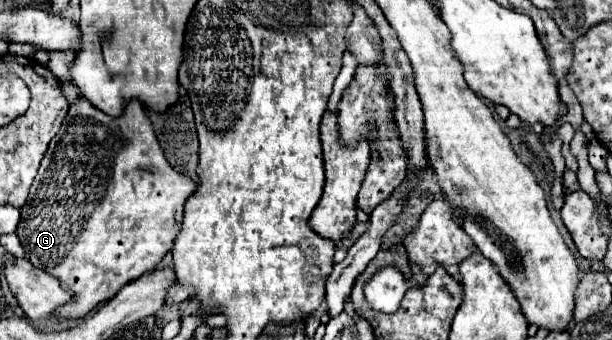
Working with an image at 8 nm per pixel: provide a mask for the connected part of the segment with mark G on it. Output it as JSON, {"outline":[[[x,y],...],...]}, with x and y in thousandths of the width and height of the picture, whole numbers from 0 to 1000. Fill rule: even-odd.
{"outline":[[[129,288],[113,318],[113,341],[106,341],[67,471],[64,512],[51,541],[28,665],[41,753],[60,788],[90,812],[106,853],[113,847],[119,859],[116,882],[93,906],[90,935],[96,947],[139,935],[155,900],[181,882],[204,835],[224,824],[240,794],[253,794],[266,753],[283,729],[283,706],[292,682],[286,647],[289,612],[319,565],[319,547],[322,541],[309,518],[292,512],[270,471],[247,359],[227,300],[217,294],[201,341],[181,347]]]}

